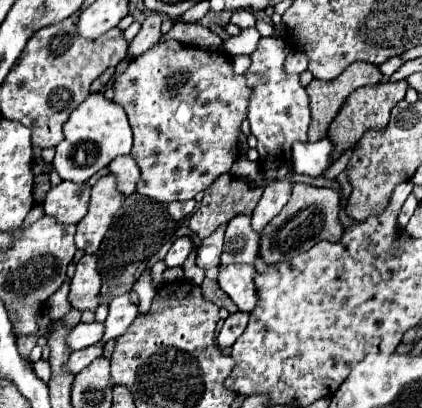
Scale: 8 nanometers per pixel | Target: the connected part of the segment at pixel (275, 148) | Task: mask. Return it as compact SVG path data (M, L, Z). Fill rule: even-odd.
M260 38L258 48L250 54L252 66L246 70L246 82L252 90L250 106L248 106L248 122L250 130L258 140L258 164L264 176L264 196L260 198L258 206L252 212L252 228L260 232L290 200L292 194L292 160L290 148L294 142L304 142L308 124L310 124L310 108L308 108L308 94L300 84L298 74L288 74L284 70L286 60L286 44L278 38Z

